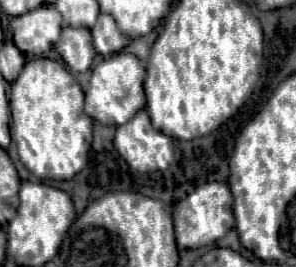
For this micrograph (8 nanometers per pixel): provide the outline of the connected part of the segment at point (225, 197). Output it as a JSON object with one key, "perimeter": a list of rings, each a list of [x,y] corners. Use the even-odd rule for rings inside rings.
{"perimeter":[[[205,182],[197,186],[187,198],[175,203],[173,225],[179,250],[201,248],[223,238],[235,226],[233,196],[229,186],[225,182]]]}

